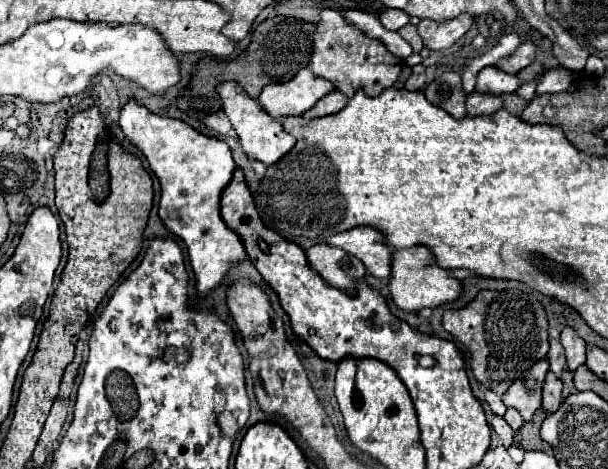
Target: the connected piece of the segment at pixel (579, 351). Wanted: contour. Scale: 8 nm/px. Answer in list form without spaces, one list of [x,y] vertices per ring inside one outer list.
[[[565,327],[561,331],[561,345],[565,349],[565,357],[567,357],[567,367],[571,371],[575,371],[579,365],[585,363],[585,341],[571,329],[571,327]]]

